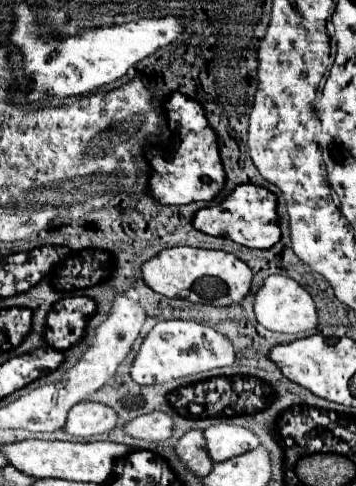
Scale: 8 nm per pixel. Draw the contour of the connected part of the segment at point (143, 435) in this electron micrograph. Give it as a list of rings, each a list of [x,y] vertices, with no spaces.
[[[147,413],[139,415],[137,419],[131,419],[123,425],[123,431],[129,437],[143,439],[143,441],[165,441],[173,433],[173,421],[167,413]]]

